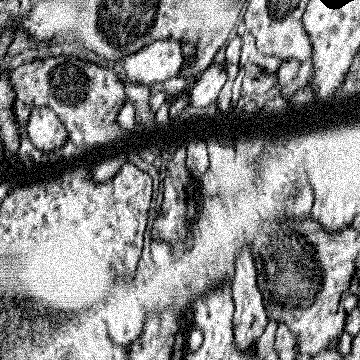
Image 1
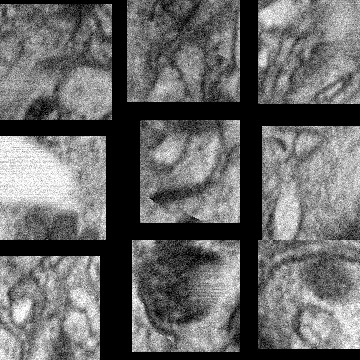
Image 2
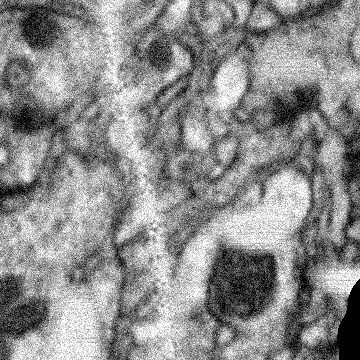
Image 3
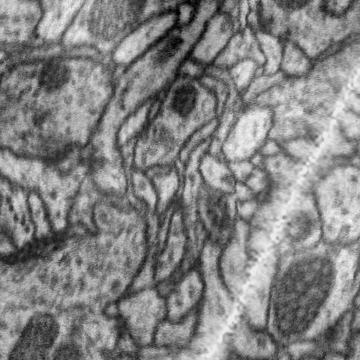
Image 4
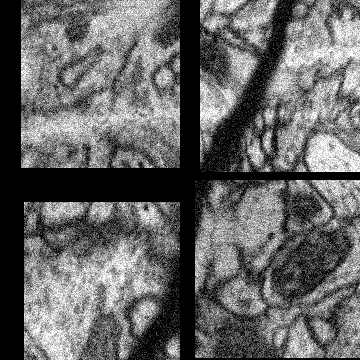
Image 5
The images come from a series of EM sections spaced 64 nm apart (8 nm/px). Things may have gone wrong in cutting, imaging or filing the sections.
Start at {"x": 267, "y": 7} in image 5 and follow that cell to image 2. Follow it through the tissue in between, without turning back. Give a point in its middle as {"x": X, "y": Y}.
{"x": 273, "y": 151}

